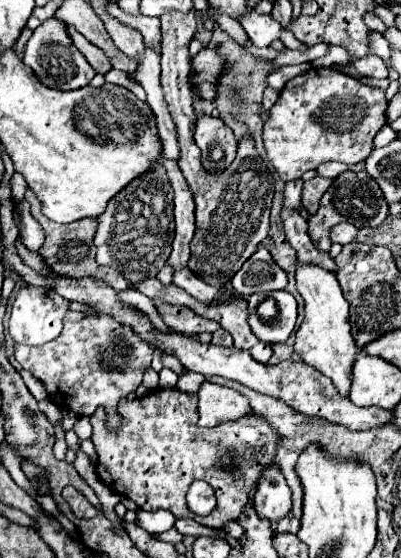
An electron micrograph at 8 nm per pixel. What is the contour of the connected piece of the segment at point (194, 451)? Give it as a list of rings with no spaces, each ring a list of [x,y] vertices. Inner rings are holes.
[[[155,389],[139,399],[131,399],[131,401],[121,399],[117,405],[117,413],[121,417],[121,423],[117,429],[107,427],[105,407],[99,407],[91,417],[91,425],[95,419],[95,429],[93,429],[91,441],[95,443],[95,449],[99,455],[97,475],[109,489],[113,489],[115,493],[119,493],[123,497],[129,497],[131,501],[137,503],[139,509],[145,509],[145,511],[167,509],[175,517],[189,517],[189,509],[187,509],[187,501],[185,501],[187,487],[195,479],[203,479],[213,485],[217,505],[207,517],[201,517],[199,523],[205,527],[211,527],[211,529],[221,529],[221,525],[225,525],[227,521],[235,521],[239,517],[239,513],[243,511],[241,507],[249,501],[249,493],[255,491],[255,487],[257,487],[263,467],[275,459],[275,435],[271,435],[271,429],[267,427],[267,423],[263,423],[263,419],[259,419],[257,415],[247,415],[239,421],[223,423],[215,429],[197,427],[197,419],[199,419],[197,417],[197,395],[193,395],[193,393],[183,393],[179,389]],[[225,453],[229,453],[233,457],[233,463],[235,463],[233,471],[219,469],[219,465],[217,465],[219,457]]]

